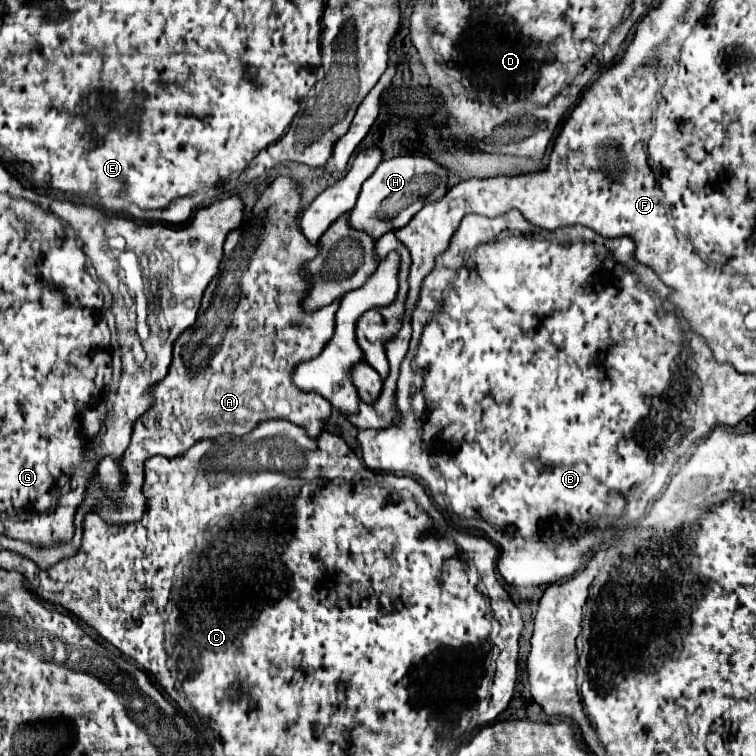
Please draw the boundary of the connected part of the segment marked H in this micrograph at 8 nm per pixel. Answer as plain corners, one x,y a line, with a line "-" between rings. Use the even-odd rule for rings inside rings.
394,157
382,161
364,181
358,203
350,211
348,223
352,229
378,241
384,233
404,227
426,203
440,199
446,193
446,179
446,171
428,157

